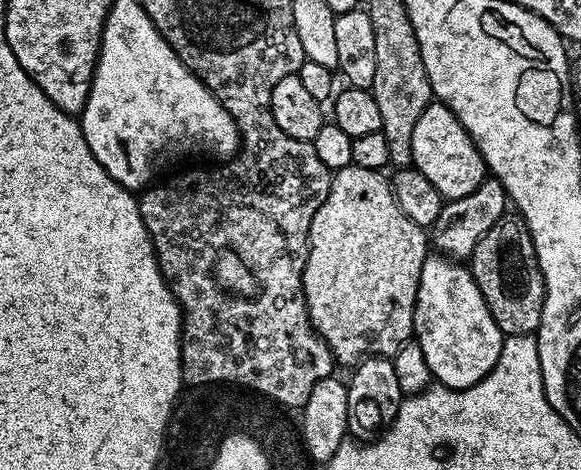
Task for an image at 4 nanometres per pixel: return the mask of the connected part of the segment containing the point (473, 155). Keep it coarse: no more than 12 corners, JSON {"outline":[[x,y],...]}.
{"outline":[[424,107],[412,165],[451,201],[488,177],[454,112]]}

